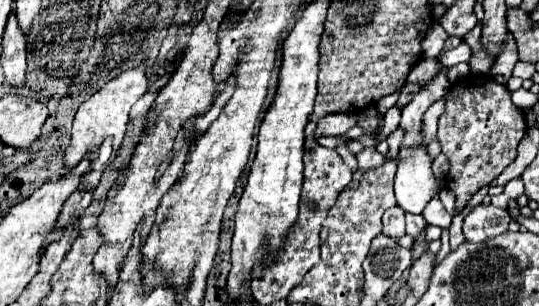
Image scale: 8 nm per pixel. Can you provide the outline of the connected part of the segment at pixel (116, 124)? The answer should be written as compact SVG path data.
M141 62L139 66L125 70L123 74L119 74L117 78L107 82L101 90L91 94L91 98L87 98L75 114L73 138L71 138L69 148L65 150L65 168L73 168L79 160L85 158L85 154L97 154L99 146L103 144L103 140L107 136L113 136L113 152L117 152L125 138L125 132L127 132L129 110L147 90L149 90L149 80L145 76L145 64Z

